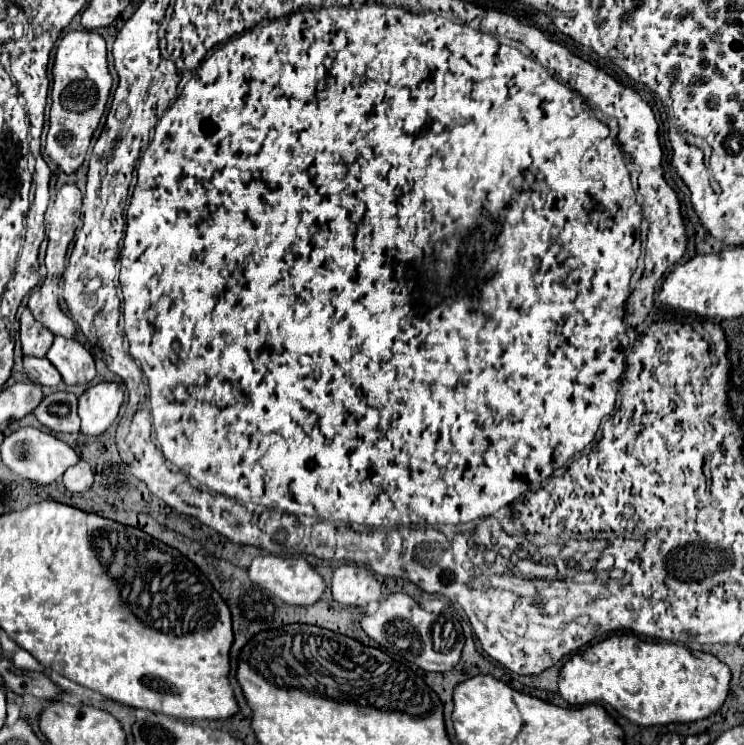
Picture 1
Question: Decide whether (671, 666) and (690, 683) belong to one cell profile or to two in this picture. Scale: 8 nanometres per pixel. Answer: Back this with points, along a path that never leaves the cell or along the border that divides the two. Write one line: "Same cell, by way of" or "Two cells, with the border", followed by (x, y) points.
Same cell, by way of (678, 688)

